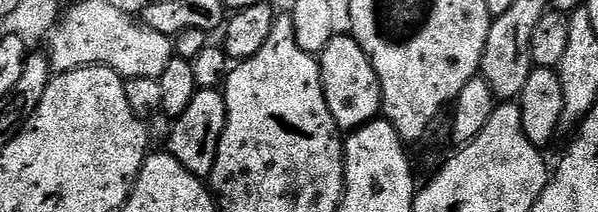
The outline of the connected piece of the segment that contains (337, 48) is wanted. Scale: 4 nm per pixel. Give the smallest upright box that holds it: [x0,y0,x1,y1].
[320,32,382,132]

